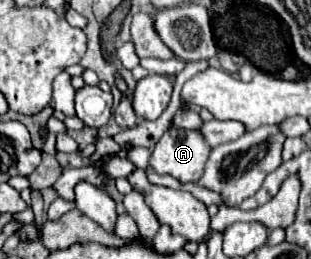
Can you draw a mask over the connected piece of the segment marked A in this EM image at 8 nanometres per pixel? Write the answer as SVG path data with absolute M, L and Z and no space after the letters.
M169 128L153 148L149 164L157 174L171 174L181 184L189 184L203 176L209 152L211 146L201 132Z

